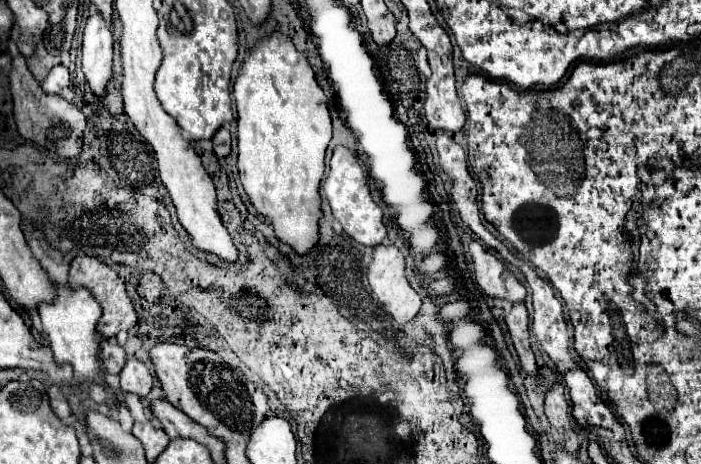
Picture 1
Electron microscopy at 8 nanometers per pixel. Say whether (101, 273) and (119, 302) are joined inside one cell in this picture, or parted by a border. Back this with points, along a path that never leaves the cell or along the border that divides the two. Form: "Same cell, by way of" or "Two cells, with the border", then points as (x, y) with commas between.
Same cell, by way of (108, 288)

